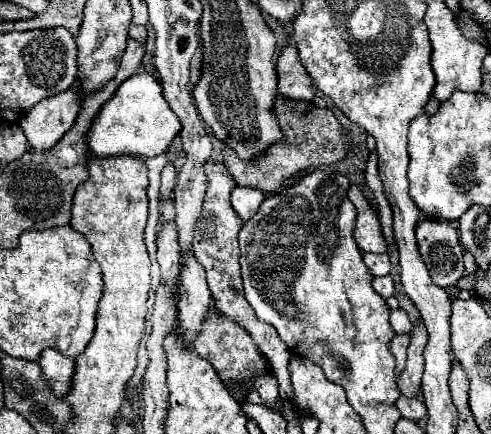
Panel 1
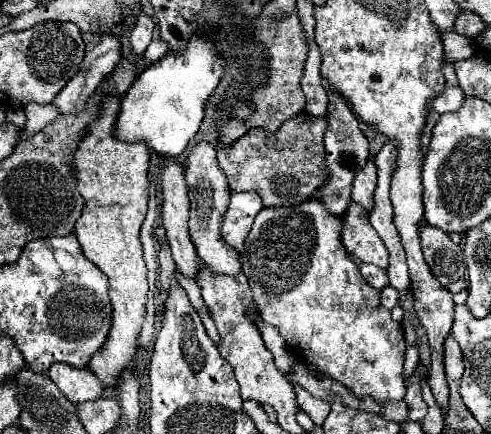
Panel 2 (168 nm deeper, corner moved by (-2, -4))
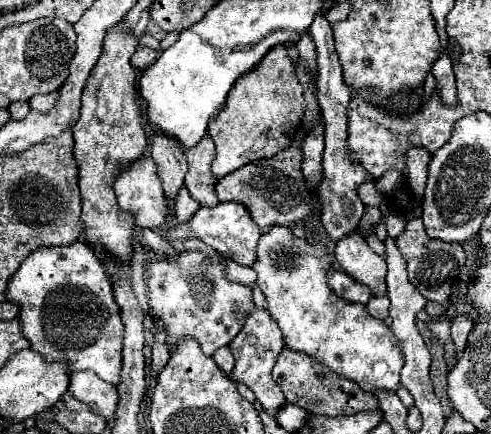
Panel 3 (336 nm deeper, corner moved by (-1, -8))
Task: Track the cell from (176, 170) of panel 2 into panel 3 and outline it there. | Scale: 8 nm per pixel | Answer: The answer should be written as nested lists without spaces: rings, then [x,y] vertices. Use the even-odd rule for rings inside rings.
[[[155,134],[151,144],[151,158],[157,164],[157,174],[163,182],[163,190],[169,202],[175,202],[179,190],[183,188],[183,178],[187,174],[187,162],[183,148],[163,134]]]

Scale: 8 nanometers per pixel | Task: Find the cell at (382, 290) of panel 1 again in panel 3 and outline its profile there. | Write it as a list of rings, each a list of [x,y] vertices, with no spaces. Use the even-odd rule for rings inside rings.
[[[373,296],[369,302],[367,302],[367,310],[371,316],[379,318],[379,320],[385,320],[389,316],[389,298],[387,296]]]

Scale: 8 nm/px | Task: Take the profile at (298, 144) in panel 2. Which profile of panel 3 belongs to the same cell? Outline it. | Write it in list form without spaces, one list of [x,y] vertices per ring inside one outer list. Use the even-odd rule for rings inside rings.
[[[299,128],[295,132],[295,138],[291,140],[291,144],[287,148],[283,148],[281,152],[277,152],[275,156],[255,160],[251,164],[245,164],[243,168],[223,176],[215,186],[217,198],[221,202],[231,202],[233,200],[233,202],[243,204],[251,212],[251,218],[263,230],[273,226],[273,224],[291,226],[291,224],[303,220],[305,216],[309,216],[311,208],[315,206],[315,198],[307,190],[305,176],[301,172],[301,164],[303,164],[301,142],[305,138],[303,134],[305,134],[303,128]]]

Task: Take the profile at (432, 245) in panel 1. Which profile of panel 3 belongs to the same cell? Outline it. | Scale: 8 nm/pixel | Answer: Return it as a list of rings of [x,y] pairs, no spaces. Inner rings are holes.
[[[421,218],[407,220],[405,232],[401,236],[397,236],[397,246],[399,246],[399,250],[403,252],[403,256],[407,260],[409,280],[415,284],[415,288],[427,300],[447,304],[449,294],[451,294],[451,286],[457,280],[457,276],[461,274],[461,268],[465,266],[465,250],[463,250],[463,246],[455,244],[455,242],[443,242],[443,240],[429,238],[425,234]]]

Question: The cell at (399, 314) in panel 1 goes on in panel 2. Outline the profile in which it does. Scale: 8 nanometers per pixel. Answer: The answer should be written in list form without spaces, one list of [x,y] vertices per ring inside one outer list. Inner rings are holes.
[[[408,346],[408,350],[406,350],[406,368],[404,368],[404,380],[408,380],[408,378],[410,378],[412,370],[416,370],[416,366],[418,366],[418,362],[420,362],[420,358],[418,358],[416,348]]]

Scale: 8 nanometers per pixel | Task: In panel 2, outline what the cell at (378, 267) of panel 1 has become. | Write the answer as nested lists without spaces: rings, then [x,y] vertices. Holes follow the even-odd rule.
[[[360,264],[360,274],[362,278],[376,290],[382,290],[388,286],[388,276],[386,276],[386,270],[378,268],[378,266],[372,266],[372,264]]]

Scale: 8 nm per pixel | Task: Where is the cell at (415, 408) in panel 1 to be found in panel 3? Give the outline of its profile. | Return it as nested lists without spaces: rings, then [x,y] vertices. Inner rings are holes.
[[[283,348],[283,352],[279,354],[279,360],[273,368],[273,380],[283,388],[287,402],[307,410],[309,414],[313,412],[321,416],[349,416],[357,412],[379,410],[379,400],[375,394],[363,392],[357,384],[351,384],[351,380],[343,380],[343,376],[335,376],[331,370],[323,368],[307,354],[291,352],[289,348]]]

